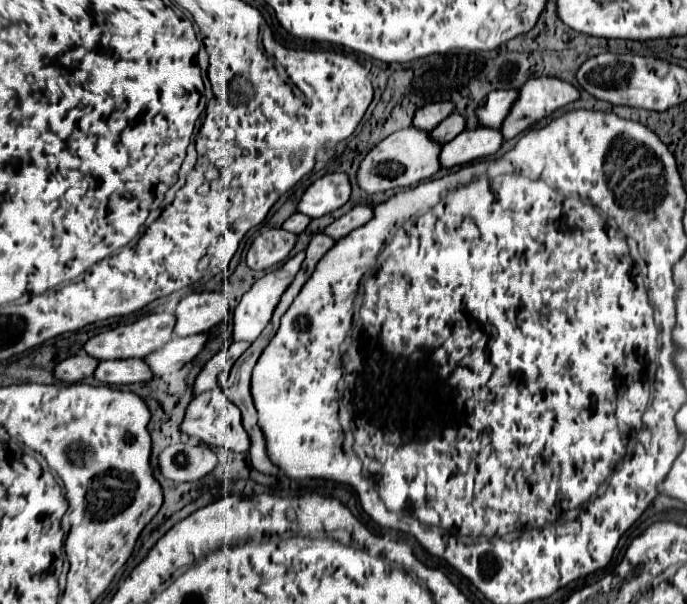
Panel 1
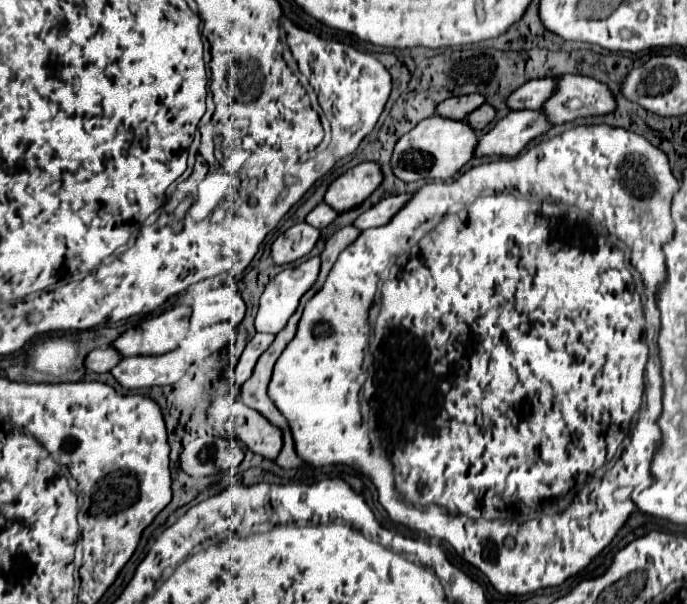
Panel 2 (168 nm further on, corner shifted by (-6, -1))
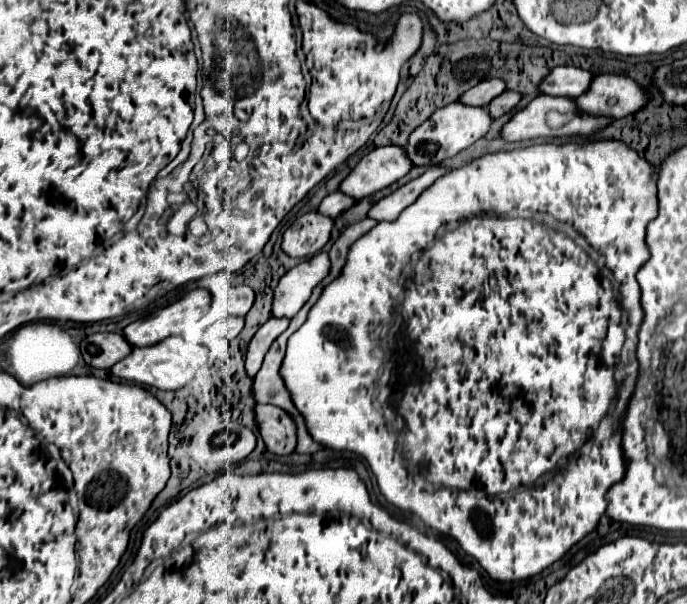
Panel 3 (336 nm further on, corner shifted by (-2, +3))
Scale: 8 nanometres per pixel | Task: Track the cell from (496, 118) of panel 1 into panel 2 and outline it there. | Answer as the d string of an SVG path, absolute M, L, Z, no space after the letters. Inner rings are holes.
M557 78L529 80L511 94L507 104L511 110L541 110L543 104L549 100L551 92L555 92L555 86Z

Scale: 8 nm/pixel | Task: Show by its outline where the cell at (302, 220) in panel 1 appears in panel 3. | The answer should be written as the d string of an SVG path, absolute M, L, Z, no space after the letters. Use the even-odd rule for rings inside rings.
M333 192L333 194L329 194L327 198L323 198L323 202L321 202L321 206L319 206L319 214L335 218L335 216L339 216L341 212L349 210L353 204L355 204L353 198L345 196L345 194L341 194L341 192Z

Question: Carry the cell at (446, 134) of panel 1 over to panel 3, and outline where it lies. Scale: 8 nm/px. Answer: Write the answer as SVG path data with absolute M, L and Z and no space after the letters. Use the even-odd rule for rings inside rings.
M503 92L503 94L499 94L497 98L493 98L491 102L489 102L489 106L487 106L487 110L489 110L489 116L491 118L499 118L499 116L503 116L505 112L509 112L509 110L513 110L517 104L519 104L519 100L521 100L521 96L517 94L517 92Z

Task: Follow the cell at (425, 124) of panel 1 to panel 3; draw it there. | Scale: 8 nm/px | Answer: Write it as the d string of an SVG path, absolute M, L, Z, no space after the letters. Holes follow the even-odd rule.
M485 80L471 90L463 92L459 102L467 106L487 106L495 96L499 96L505 90L505 84L501 80Z

